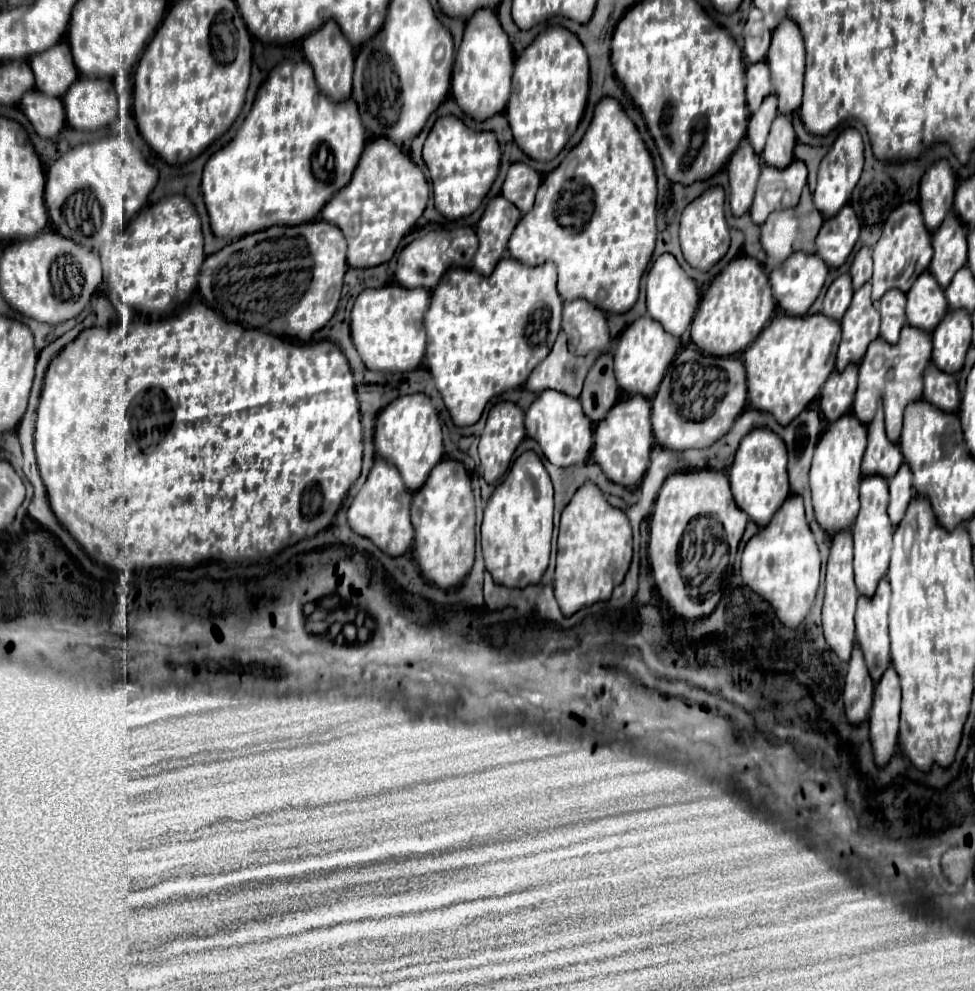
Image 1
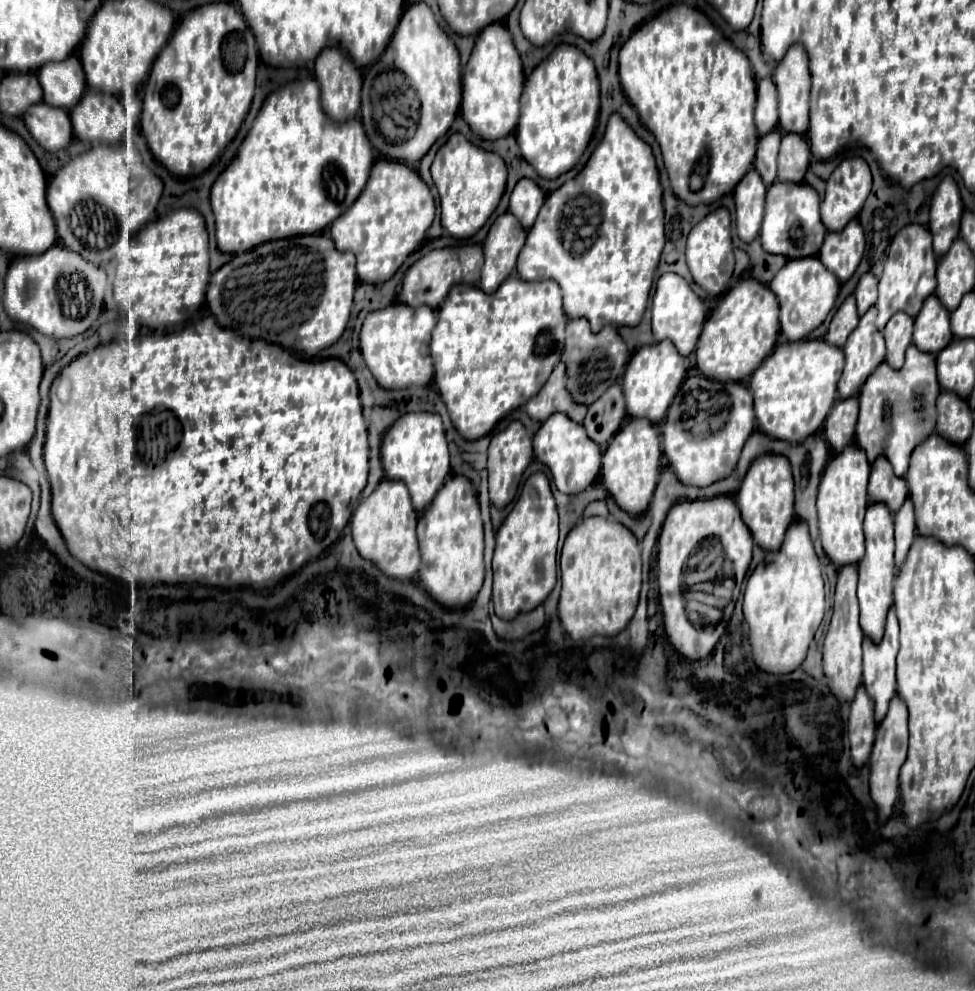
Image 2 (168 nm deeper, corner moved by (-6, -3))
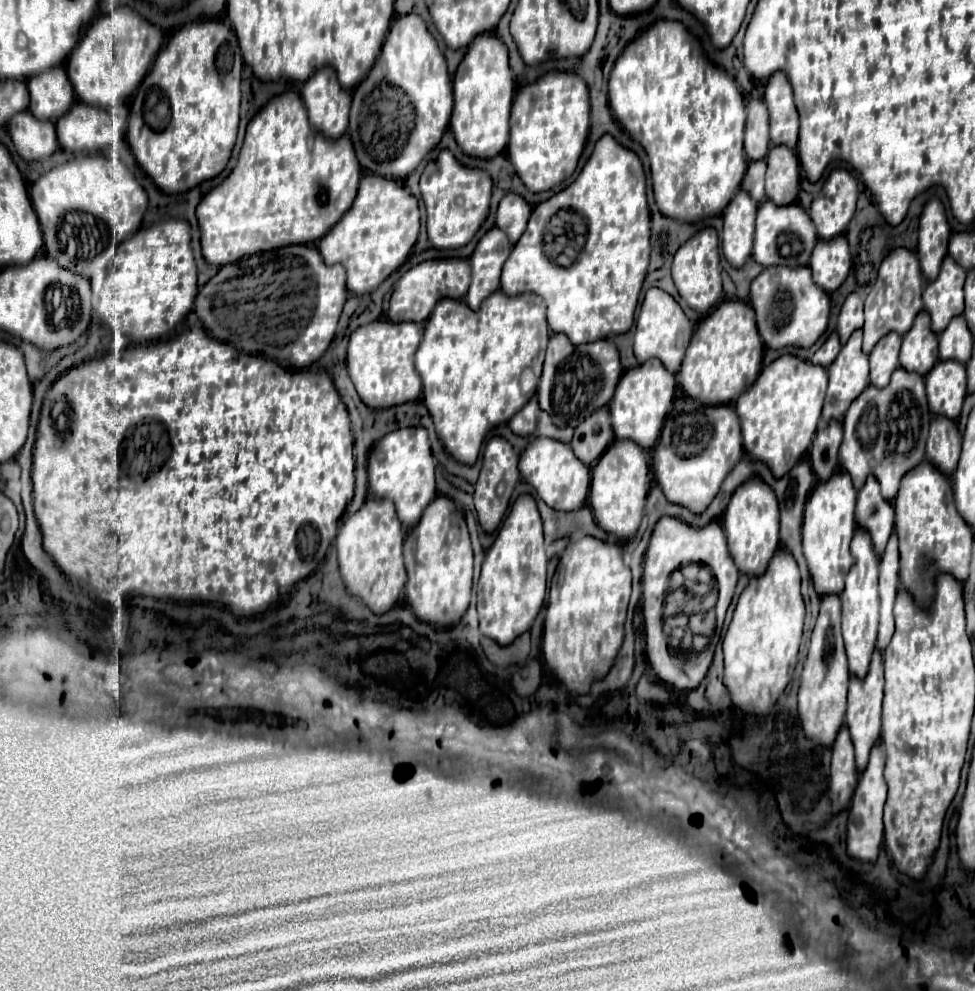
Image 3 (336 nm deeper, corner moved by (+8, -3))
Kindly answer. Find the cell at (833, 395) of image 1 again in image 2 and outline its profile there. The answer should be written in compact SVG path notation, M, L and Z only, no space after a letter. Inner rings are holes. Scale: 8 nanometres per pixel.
M844 398L832 406L824 422L824 436L834 452L840 452L846 444L854 440L856 420L858 420L858 398Z

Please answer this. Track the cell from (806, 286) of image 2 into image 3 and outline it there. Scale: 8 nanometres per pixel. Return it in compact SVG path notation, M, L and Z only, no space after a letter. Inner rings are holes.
M806 266L764 268L750 286L750 306L756 312L756 326L764 344L774 350L786 346L810 348L828 328L830 298L822 288L814 286L812 274Z

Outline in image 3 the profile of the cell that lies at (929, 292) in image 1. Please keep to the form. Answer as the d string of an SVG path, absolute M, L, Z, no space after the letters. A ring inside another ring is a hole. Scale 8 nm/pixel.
M920 312L914 326L902 338L900 366L906 372L916 372L926 376L938 362L938 336L930 330L930 314Z

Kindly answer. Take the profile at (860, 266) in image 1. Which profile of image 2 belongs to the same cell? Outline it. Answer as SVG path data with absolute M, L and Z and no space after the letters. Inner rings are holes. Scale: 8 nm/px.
M872 272L862 274L862 278L860 278L858 286L856 286L856 292L854 292L856 302L858 302L858 314L860 316L876 302L876 296L878 296L876 286L878 286L878 278Z

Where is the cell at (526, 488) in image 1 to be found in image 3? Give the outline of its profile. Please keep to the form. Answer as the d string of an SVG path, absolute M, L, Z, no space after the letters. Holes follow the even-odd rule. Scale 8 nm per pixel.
M522 494L514 502L482 564L478 580L478 614L480 632L486 638L492 638L500 646L508 646L532 628L546 598L546 562L542 520L536 502L532 496Z

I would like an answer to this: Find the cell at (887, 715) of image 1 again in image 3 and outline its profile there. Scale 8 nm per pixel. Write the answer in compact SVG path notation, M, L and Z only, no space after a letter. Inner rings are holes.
M876 744L874 750L870 752L870 762L868 768L860 774L858 780L858 788L856 794L852 798L852 806L850 806L850 814L848 814L848 856L856 858L860 862L876 862L878 860L878 852L882 846L882 806L886 802L886 780L882 776L884 772L884 748L882 744Z

